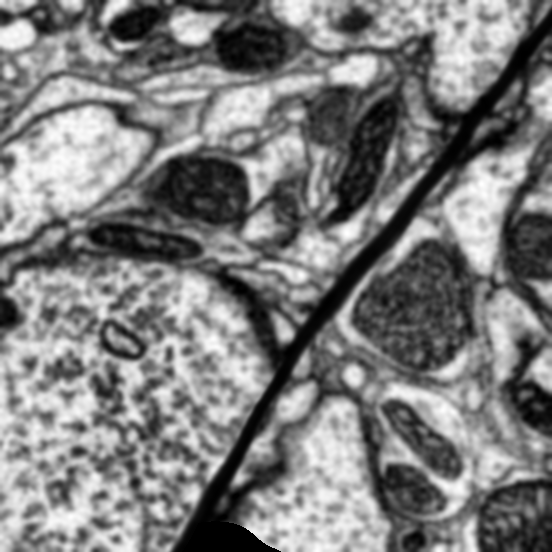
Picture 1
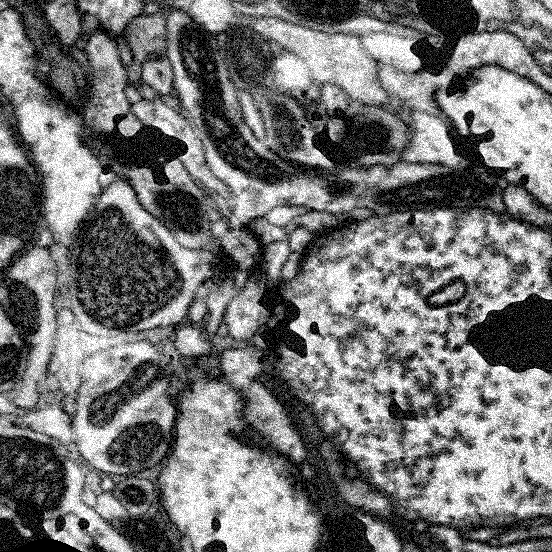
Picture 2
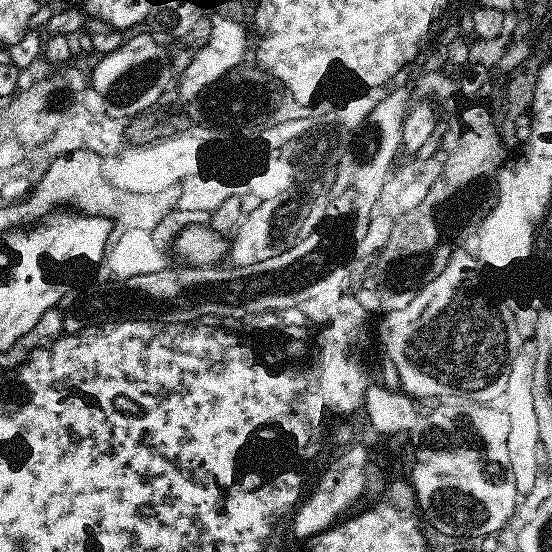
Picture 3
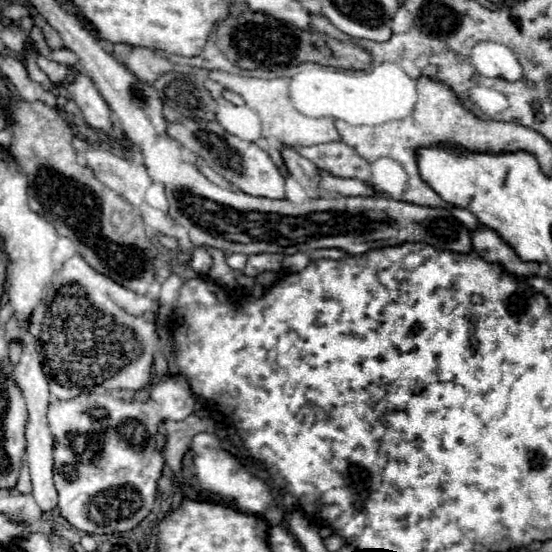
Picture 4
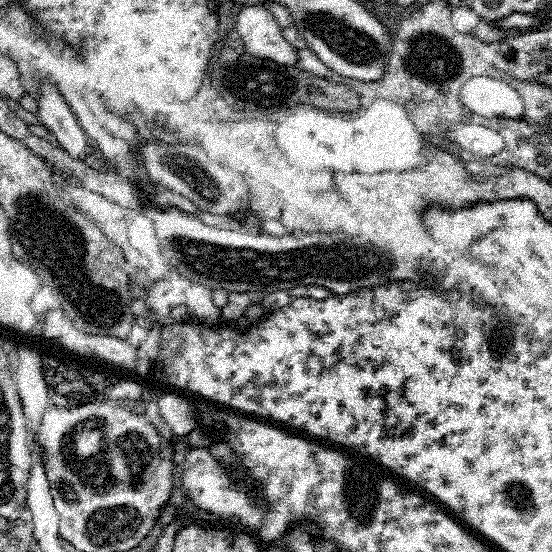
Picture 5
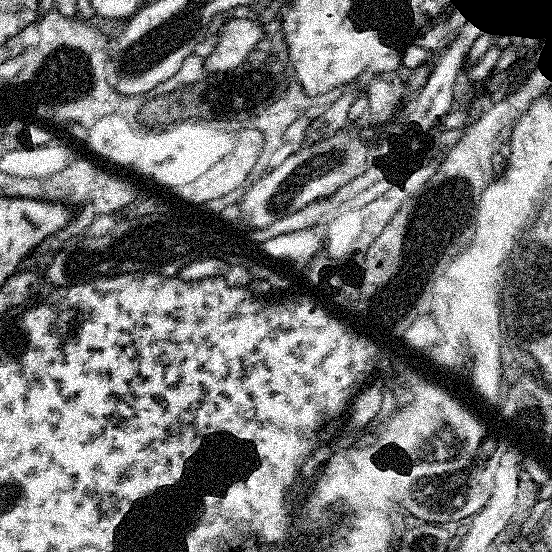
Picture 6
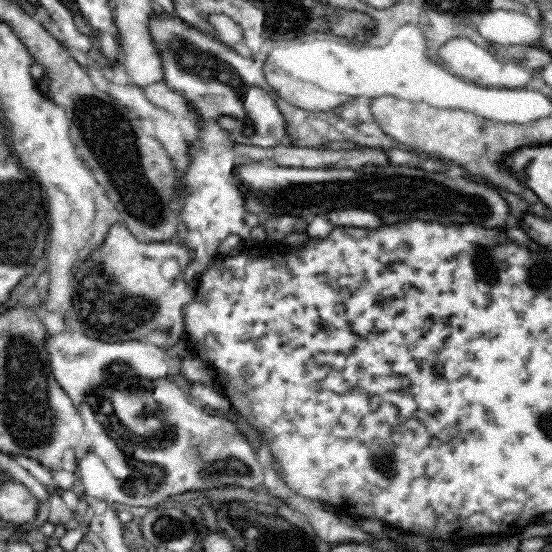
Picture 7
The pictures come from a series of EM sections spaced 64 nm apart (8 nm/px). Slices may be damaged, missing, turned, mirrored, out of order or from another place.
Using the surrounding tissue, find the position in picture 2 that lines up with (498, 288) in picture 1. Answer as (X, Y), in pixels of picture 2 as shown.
(44, 244)

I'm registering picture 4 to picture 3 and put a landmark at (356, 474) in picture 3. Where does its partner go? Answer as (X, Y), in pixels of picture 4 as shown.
(208, 456)

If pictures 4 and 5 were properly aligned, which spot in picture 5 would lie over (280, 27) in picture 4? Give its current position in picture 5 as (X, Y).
(277, 68)

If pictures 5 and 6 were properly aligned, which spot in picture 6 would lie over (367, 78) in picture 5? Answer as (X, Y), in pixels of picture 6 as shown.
(125, 94)

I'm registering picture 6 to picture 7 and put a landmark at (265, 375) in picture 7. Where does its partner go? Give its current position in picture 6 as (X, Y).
(301, 414)

